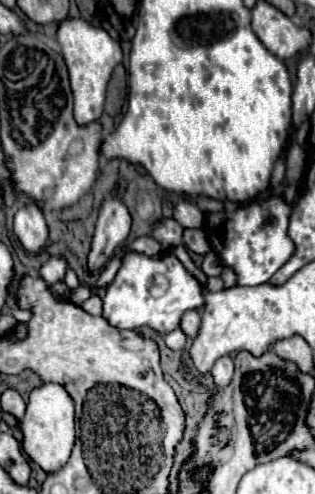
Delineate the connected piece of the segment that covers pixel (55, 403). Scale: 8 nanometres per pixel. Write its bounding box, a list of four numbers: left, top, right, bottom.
[20,382,76,472]

